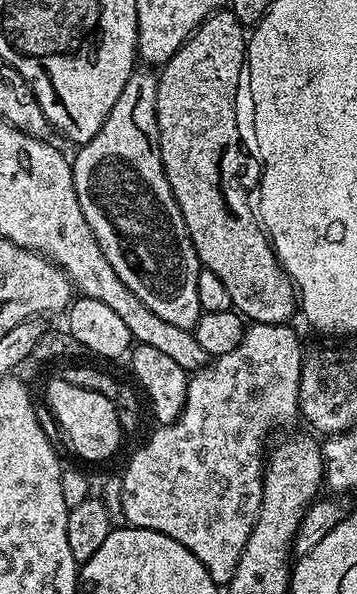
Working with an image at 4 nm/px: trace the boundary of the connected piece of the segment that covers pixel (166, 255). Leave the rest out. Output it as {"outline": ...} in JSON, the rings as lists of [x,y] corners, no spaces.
{"outline":[[[135,70],[131,74],[124,90],[120,90],[120,98],[116,98],[116,106],[112,106],[104,126],[100,126],[96,135],[75,151],[78,153],[72,156],[74,189],[80,210],[84,210],[84,218],[92,234],[96,234],[96,242],[100,242],[104,258],[108,258],[108,262],[112,262],[112,270],[120,274],[120,282],[124,282],[124,286],[128,286],[128,290],[132,290],[132,294],[136,294],[136,298],[140,298],[140,302],[144,302],[152,314],[164,318],[164,322],[172,326],[190,330],[203,314],[200,298],[196,294],[200,265],[160,158],[156,114],[158,76],[150,72],[153,71]]]}

